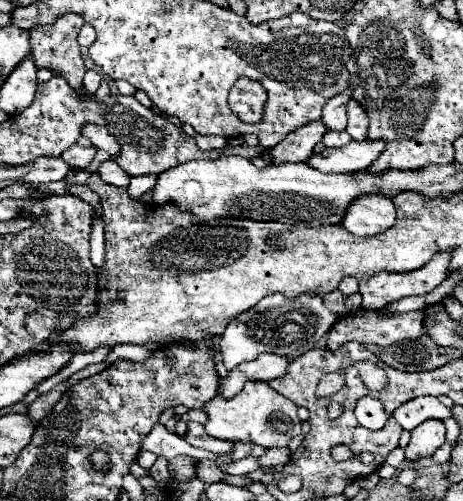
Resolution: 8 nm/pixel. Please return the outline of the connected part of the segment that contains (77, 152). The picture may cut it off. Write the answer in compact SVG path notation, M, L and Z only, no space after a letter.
M74 144L70 150L66 150L66 152L62 154L62 158L64 158L70 166L80 168L80 170L86 170L86 168L90 166L90 162L94 160L94 156L96 156L96 148L94 148L94 146L82 148L82 146L78 146L78 144Z

